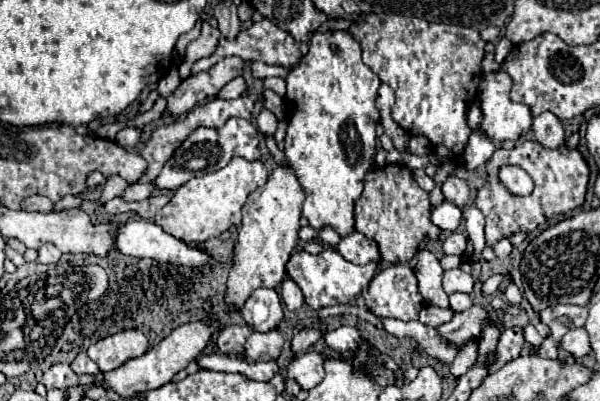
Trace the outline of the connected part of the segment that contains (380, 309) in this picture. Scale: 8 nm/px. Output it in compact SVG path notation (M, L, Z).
M390 264L374 276L364 295L366 306L378 318L418 320L424 298L418 292L418 280L412 268Z

